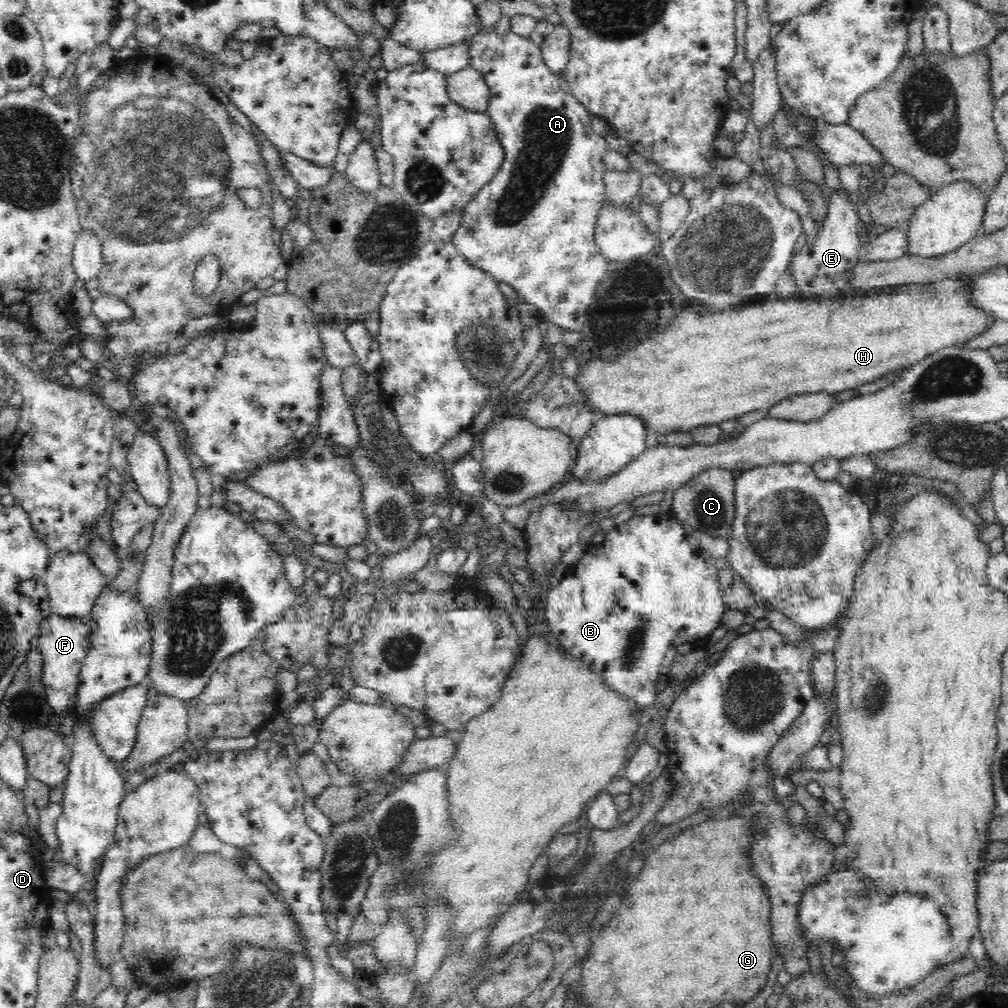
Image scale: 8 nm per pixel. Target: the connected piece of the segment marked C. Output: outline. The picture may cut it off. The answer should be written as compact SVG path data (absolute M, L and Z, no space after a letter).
M711 466L690 478L672 494L674 504L671 512L680 520L688 522L693 530L729 538L733 523L735 479L727 468Z

